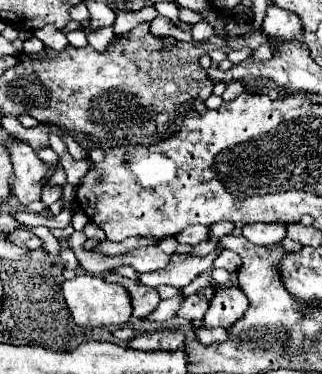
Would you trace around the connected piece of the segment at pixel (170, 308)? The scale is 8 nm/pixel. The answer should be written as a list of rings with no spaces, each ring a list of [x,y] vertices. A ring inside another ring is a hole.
[[[172,298],[172,300],[164,300],[164,302],[160,302],[160,304],[156,306],[156,310],[148,314],[146,320],[152,320],[152,322],[164,322],[164,320],[170,320],[170,318],[176,314],[176,310],[178,310],[178,306],[180,306],[182,300],[184,300],[184,298]]]

